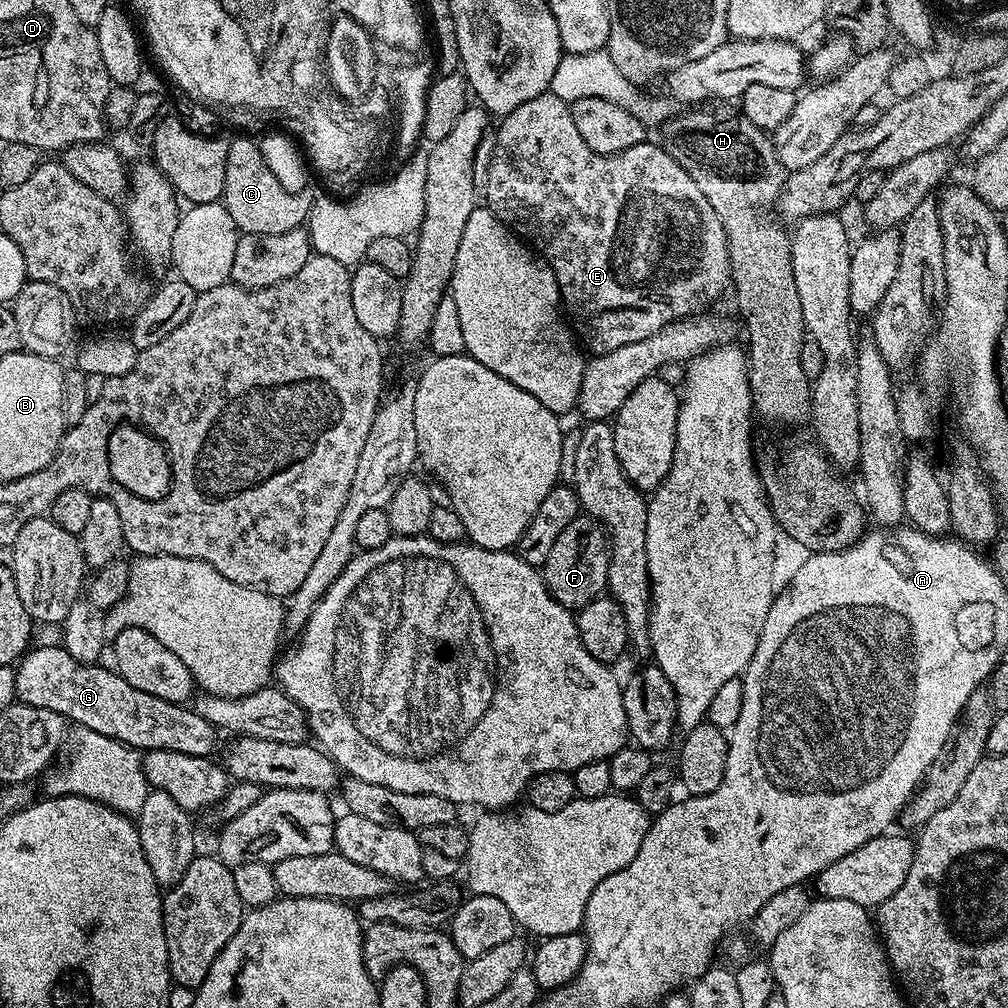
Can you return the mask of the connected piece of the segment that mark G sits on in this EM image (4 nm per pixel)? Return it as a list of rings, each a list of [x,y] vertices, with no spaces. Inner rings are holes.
[[[59,643],[44,644],[41,648],[33,647],[30,651],[22,656],[19,662],[15,665],[16,675],[16,697],[15,699],[21,704],[29,704],[30,706],[38,706],[46,710],[54,710],[64,717],[65,721],[76,723],[80,728],[89,728],[98,734],[106,734],[106,738],[114,738],[118,742],[122,742],[131,748],[138,748],[144,752],[153,752],[154,750],[174,750],[178,754],[190,754],[191,756],[206,756],[211,757],[212,751],[216,748],[216,736],[218,730],[210,722],[206,722],[206,718],[202,718],[202,714],[196,712],[195,707],[188,706],[184,708],[183,703],[175,704],[174,702],[166,702],[162,698],[154,698],[154,694],[146,694],[146,690],[138,690],[134,686],[130,686],[130,682],[126,682],[126,678],[122,678],[120,673],[113,670],[111,667],[100,668],[96,664],[79,664],[74,658],[70,658],[70,654]]]

